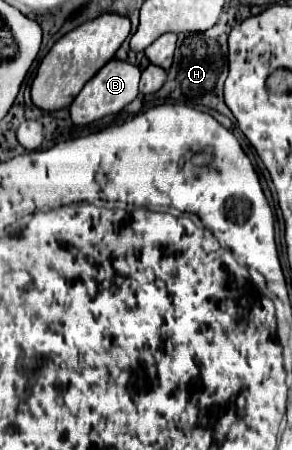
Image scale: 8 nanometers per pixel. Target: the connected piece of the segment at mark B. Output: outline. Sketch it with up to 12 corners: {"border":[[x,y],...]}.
{"border":[[111,59],[71,103],[87,125],[119,113],[139,93],[141,69]]}

